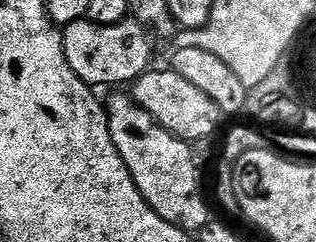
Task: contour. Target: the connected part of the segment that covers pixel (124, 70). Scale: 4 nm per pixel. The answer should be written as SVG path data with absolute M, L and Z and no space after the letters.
M129 16L118 24L110 24L103 26L102 24L94 24L88 21L87 17L79 18L77 22L72 22L69 26L63 27L64 35L64 55L70 64L70 68L74 68L74 72L86 85L93 88L101 88L100 86L116 86L112 88L120 88L125 84L131 84L137 78L141 78L147 74L152 62L152 42L149 31L145 30L141 22L137 22L135 18Z

